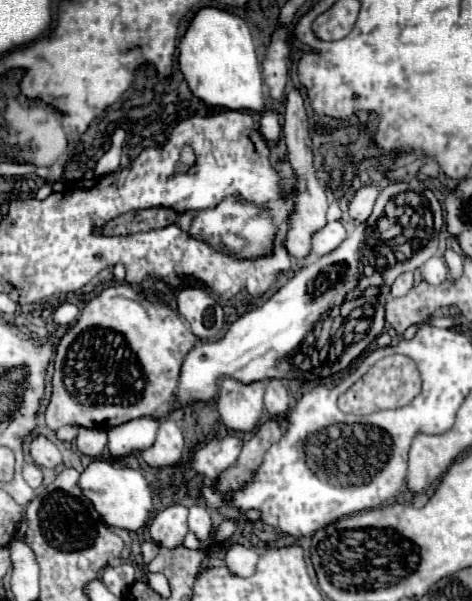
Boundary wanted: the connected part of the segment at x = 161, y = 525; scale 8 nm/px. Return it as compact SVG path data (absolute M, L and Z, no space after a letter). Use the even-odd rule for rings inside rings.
M167 507L149 525L151 537L159 547L175 549L187 535L187 507Z

